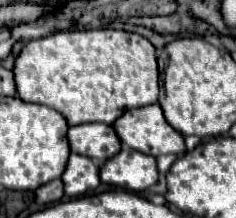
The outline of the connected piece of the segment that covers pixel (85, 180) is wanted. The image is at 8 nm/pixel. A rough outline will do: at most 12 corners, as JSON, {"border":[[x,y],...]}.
{"border":[[71,153],[61,179],[69,197],[95,189],[99,167]]}

